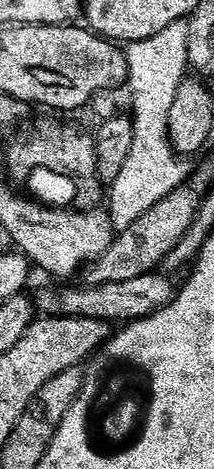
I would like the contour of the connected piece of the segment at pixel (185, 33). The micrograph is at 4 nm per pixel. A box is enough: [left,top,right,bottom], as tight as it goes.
[108,18,192,232]

